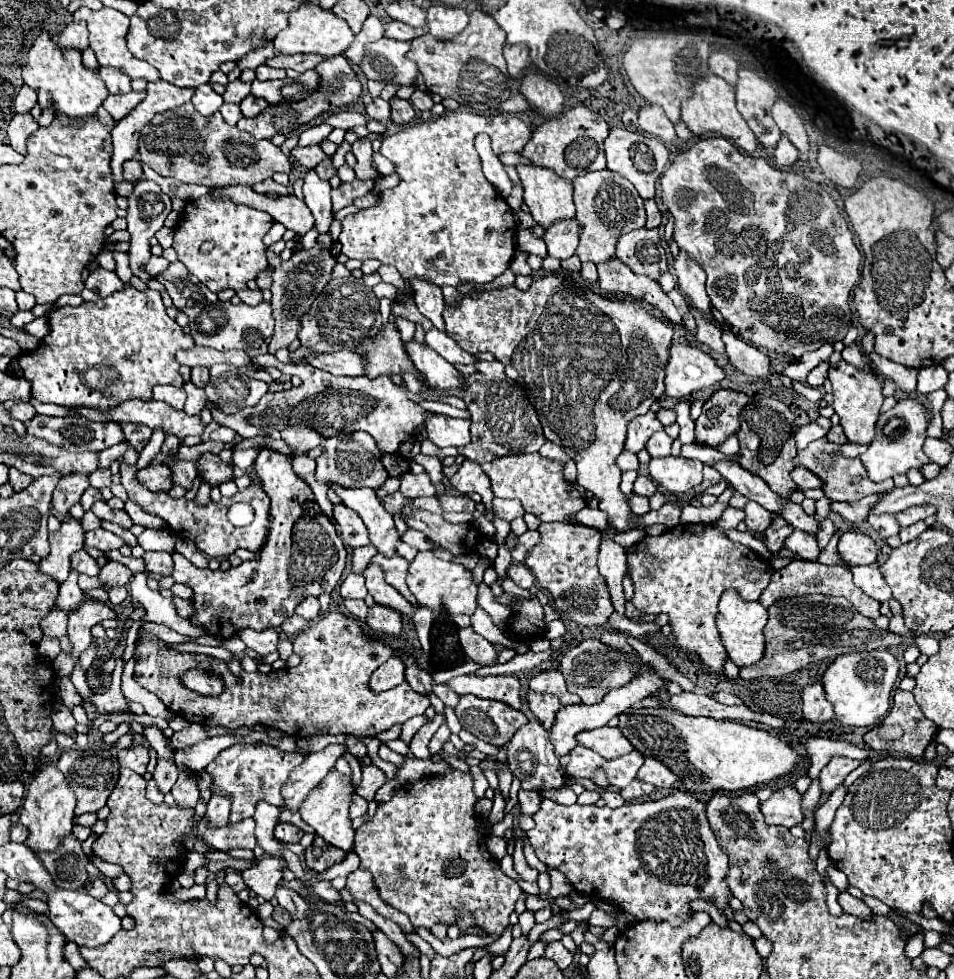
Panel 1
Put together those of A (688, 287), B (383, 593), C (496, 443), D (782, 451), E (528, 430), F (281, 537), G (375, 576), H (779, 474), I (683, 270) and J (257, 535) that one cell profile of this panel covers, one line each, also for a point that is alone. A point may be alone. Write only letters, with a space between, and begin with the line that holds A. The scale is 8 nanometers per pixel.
A I
B G
C E
D H
F
J

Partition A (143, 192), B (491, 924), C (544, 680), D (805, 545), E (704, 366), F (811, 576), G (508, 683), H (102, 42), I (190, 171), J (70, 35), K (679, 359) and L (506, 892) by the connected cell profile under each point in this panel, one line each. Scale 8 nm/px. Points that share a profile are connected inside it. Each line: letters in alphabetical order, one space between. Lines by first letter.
A
B L
C
D
E K
F
G
H
I
J

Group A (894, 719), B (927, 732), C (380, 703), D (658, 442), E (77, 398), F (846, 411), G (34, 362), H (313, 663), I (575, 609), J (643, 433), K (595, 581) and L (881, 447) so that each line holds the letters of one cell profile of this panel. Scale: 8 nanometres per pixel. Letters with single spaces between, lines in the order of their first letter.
A B
C H
D
E G
F
I K
J
L

